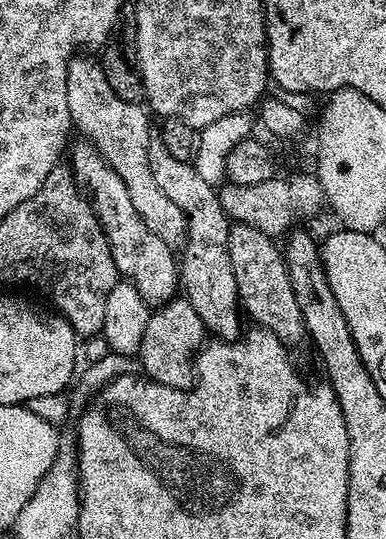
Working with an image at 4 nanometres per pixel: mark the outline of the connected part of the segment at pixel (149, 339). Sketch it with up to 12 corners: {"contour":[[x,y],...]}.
{"contour":[[185,296],[151,313],[137,361],[168,388],[194,385],[208,331]]}

